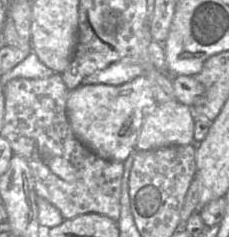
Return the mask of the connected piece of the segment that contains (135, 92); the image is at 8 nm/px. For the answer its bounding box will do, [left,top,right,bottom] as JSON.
[66,74,157,162]

